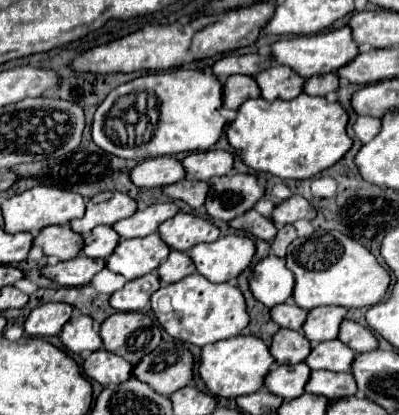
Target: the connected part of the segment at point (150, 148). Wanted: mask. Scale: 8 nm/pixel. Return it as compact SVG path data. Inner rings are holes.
M173 68L139 76L113 88L99 104L91 138L99 148L127 160L209 150L225 128L225 118L219 114L221 92L221 82L201 70Z

